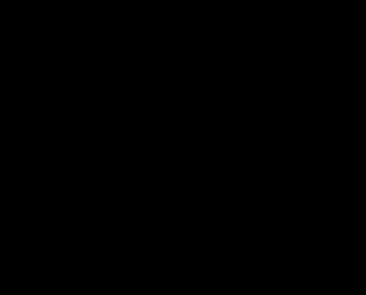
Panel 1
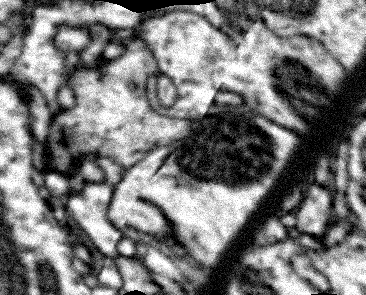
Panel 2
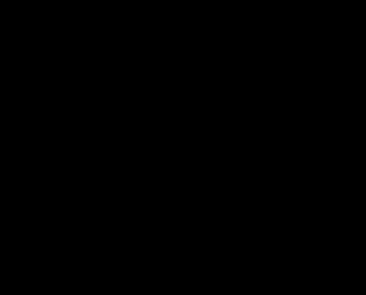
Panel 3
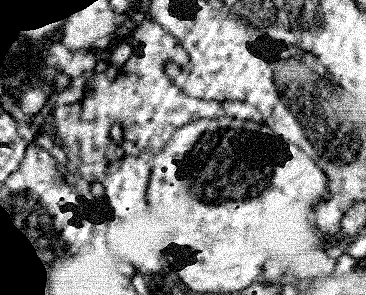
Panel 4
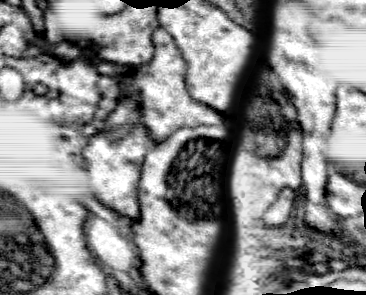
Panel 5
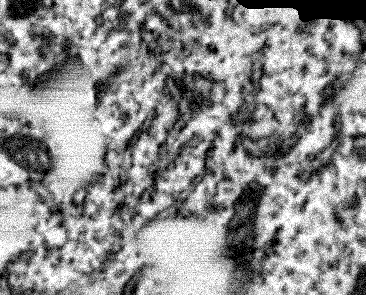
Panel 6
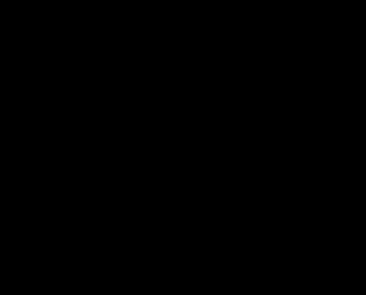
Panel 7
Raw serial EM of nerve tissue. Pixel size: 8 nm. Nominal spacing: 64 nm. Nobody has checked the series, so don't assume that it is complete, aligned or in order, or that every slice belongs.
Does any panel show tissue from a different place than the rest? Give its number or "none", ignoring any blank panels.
6

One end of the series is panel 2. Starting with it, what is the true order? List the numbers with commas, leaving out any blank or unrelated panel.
2, 4, 5

